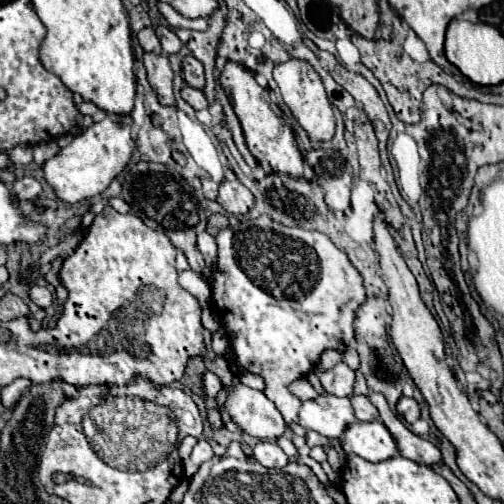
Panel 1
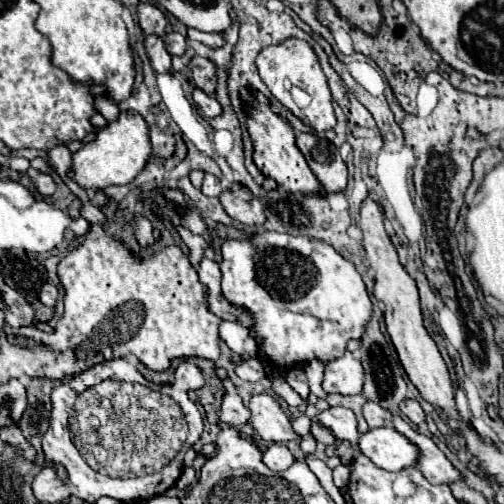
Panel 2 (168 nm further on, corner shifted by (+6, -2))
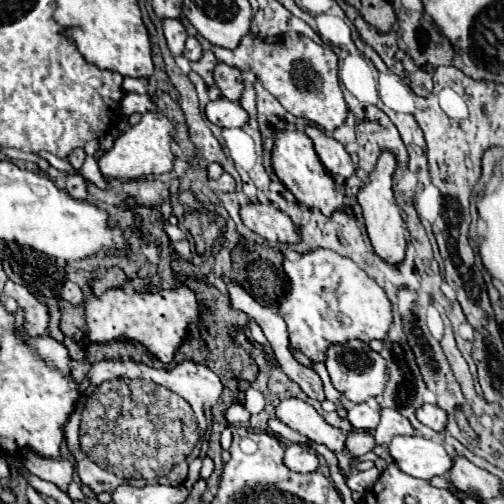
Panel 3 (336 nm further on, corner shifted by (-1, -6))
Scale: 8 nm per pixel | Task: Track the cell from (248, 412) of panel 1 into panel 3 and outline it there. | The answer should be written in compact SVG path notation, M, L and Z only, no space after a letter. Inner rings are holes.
M298 398L280 400L274 408L274 414L282 424L290 426L292 430L310 438L316 444L328 446L332 452L340 452L344 448L346 434L340 428L326 424L326 420L310 404Z

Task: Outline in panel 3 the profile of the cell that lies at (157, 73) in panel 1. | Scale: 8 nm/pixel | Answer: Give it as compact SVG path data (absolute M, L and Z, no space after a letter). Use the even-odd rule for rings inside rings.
M166 20L164 22L164 36L166 36L166 42L168 42L172 56L180 56L184 50L184 42L188 38L182 22L180 20Z

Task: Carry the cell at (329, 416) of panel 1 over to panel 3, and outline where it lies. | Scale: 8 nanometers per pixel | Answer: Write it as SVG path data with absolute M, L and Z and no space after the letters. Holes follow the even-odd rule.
M362 402L362 404L352 404L348 408L348 422L354 428L376 428L378 420L380 420L380 414L378 414L378 406L374 404Z

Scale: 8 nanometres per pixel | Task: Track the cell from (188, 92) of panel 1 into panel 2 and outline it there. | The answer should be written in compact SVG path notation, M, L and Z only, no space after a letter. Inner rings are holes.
M199 88L193 90L193 102L195 102L197 112L199 112L203 118L215 118L215 116L221 116L221 112L223 112L223 108L221 108L221 104L217 102L217 98L201 92Z

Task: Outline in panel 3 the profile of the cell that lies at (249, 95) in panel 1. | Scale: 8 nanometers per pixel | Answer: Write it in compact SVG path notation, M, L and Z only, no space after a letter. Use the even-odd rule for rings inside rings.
M288 128L276 130L274 150L272 150L272 168L278 176L278 180L296 196L298 202L304 202L310 208L318 208L326 216L330 216L334 210L342 208L344 190L334 182L332 176L328 176L328 172L324 170L324 166L320 164L316 152L312 148L312 140L304 132L288 130Z

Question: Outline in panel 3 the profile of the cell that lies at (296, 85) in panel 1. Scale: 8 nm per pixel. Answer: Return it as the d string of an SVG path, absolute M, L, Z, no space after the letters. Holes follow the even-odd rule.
M288 32L276 38L256 38L244 36L234 50L216 46L214 54L220 62L234 68L250 68L262 86L278 98L278 102L294 116L300 116L326 132L336 130L344 124L348 116L348 106L344 102L340 84L338 84L338 58L330 46L316 44L314 40Z

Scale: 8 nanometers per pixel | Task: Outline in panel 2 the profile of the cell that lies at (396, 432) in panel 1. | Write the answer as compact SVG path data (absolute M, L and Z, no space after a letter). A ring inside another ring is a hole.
M393 416L393 426L401 434L405 434L413 444L419 446L417 466L431 484L453 484L465 480L463 474L449 462L449 458L437 448L437 444L429 436L417 432L411 424L405 424L405 420L401 420L399 416Z

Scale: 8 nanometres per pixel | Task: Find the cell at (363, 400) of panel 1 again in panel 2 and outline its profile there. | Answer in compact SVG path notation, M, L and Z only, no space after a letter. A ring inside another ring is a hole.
M365 402L363 418L367 420L369 428L379 428L379 426L389 426L391 424L391 414L375 402Z

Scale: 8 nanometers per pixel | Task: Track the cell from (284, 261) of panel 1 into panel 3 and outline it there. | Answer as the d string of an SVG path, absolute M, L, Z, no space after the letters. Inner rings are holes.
M316 248L304 252L298 260L284 258L282 268L290 280L290 290L278 304L278 314L284 318L288 326L290 350L298 350L306 354L312 362L326 362L326 350L334 344L344 344L348 340L382 340L392 322L392 304L386 298L384 290L350 258L344 258L332 250Z

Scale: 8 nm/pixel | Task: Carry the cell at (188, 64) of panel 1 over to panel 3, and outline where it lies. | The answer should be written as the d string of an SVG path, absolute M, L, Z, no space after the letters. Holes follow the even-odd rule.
M218 62L214 68L214 82L226 100L238 102L240 92L242 92L242 74L238 68L232 68L224 62Z

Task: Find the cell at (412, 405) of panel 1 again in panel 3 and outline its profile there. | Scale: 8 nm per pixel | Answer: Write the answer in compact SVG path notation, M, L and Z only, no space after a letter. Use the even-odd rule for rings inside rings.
M422 404L422 406L416 410L416 418L418 418L424 426L428 426L428 428L432 428L432 430L436 430L436 432L442 432L444 426L446 426L446 412L440 410L438 406L432 406L432 404Z

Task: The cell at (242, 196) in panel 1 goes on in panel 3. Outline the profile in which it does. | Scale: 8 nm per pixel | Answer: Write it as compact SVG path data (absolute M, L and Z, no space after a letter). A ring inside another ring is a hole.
M242 204L240 216L244 226L248 226L252 232L262 236L268 242L296 242L300 240L296 236L292 220L278 208L270 204Z

